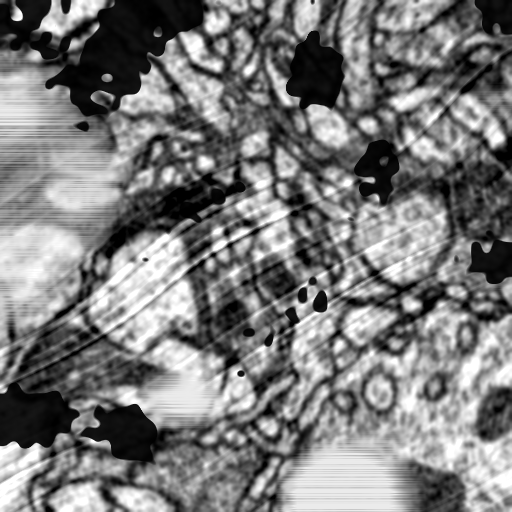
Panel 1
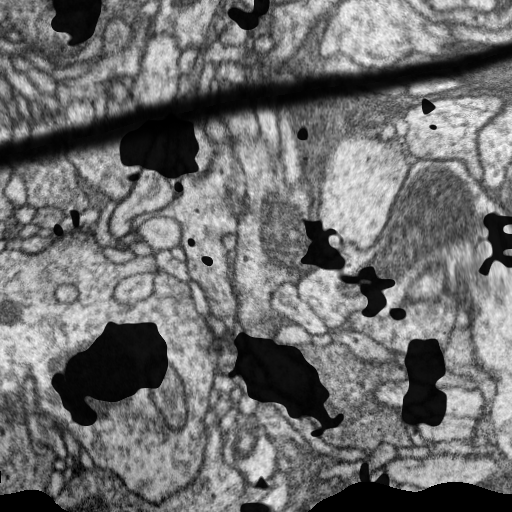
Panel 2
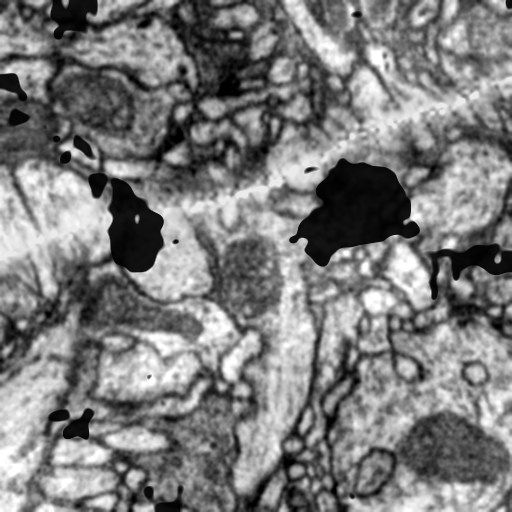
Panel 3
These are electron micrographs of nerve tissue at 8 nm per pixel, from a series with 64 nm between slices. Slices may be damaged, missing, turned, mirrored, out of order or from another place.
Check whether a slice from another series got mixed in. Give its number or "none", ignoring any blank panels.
none

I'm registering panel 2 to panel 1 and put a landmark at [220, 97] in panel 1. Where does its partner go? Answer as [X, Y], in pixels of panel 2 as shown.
[269, 33]

